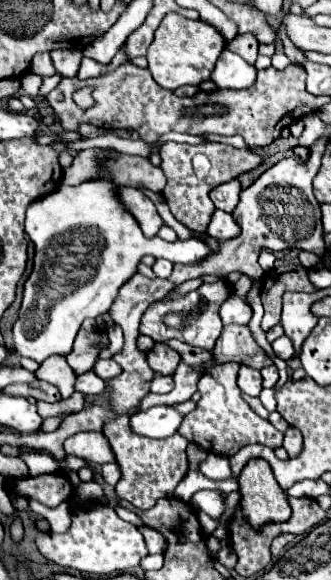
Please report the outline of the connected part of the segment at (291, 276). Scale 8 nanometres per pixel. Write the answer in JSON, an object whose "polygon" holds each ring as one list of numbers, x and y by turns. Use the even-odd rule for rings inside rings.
{"polygon":[[281,265,263,275,261,299,263,299,265,315,261,321,261,329,265,333,281,321,281,297,285,291,305,291,305,293,315,291,315,287,307,279,305,267,301,267,299,271,295,265]]}

